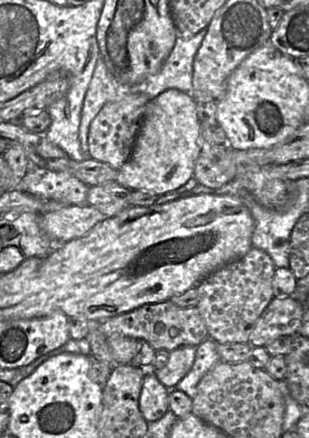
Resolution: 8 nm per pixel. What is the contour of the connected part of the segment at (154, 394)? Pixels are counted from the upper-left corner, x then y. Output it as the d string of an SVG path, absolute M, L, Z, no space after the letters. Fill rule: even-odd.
M146 370L139 397L139 409L147 422L160 419L169 409L169 391L153 370Z

